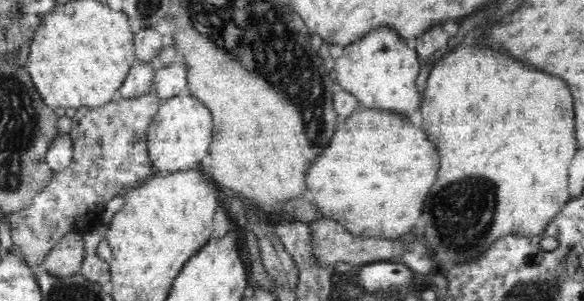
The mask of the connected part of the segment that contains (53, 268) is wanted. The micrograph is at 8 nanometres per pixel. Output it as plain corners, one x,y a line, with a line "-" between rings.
78,231
67,232
44,257
40,268
52,275
67,277
81,269
85,253
85,234

